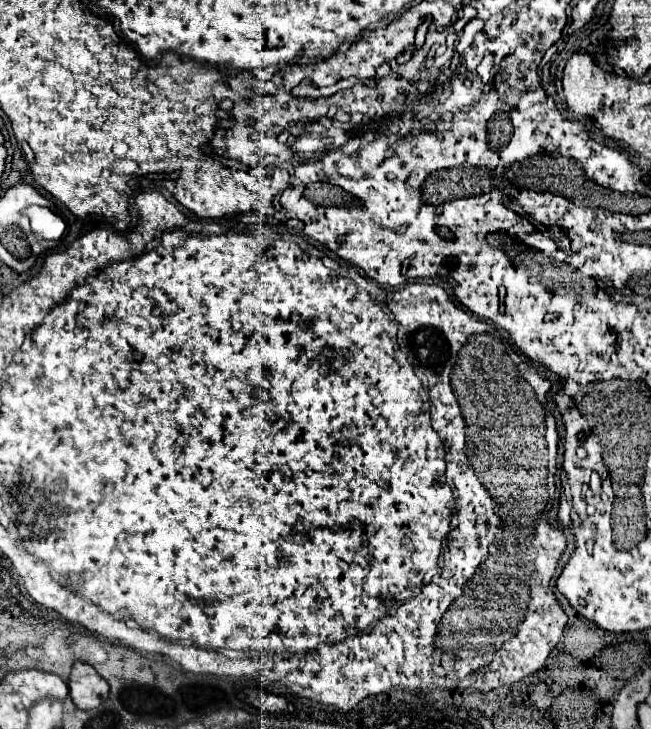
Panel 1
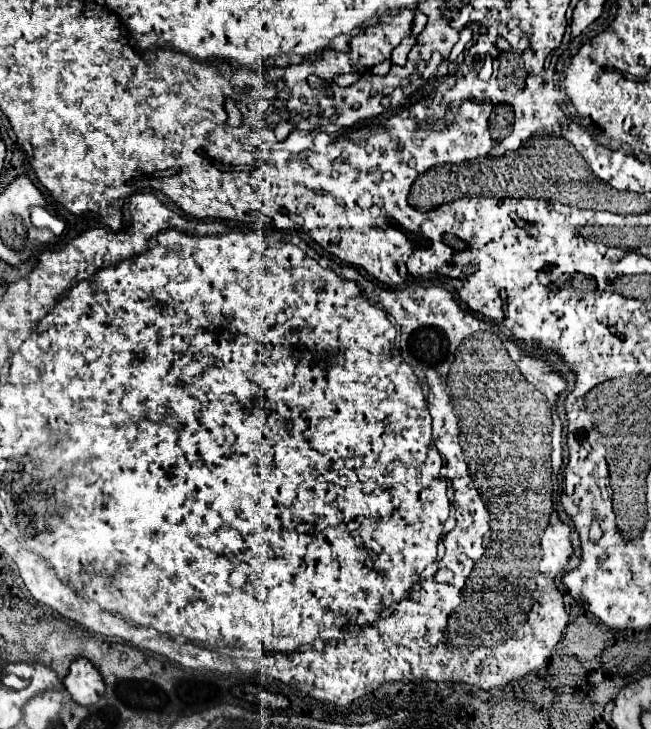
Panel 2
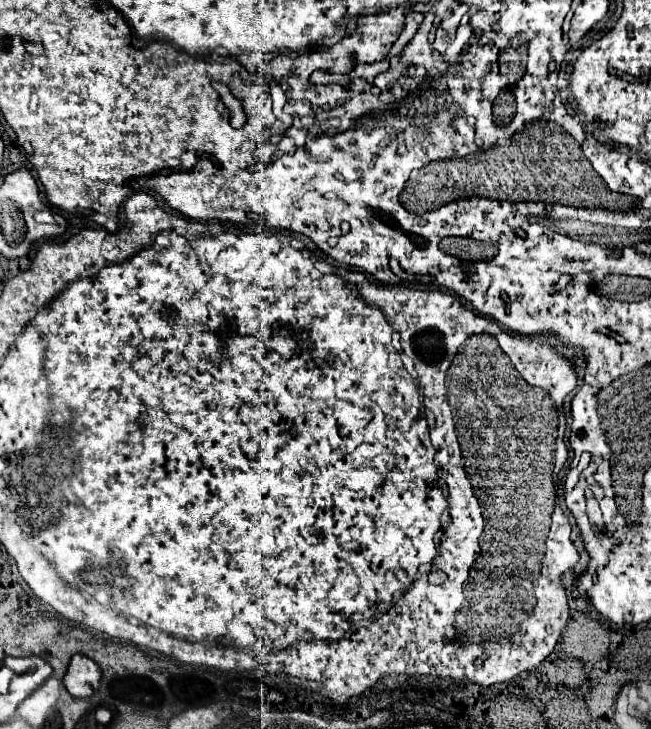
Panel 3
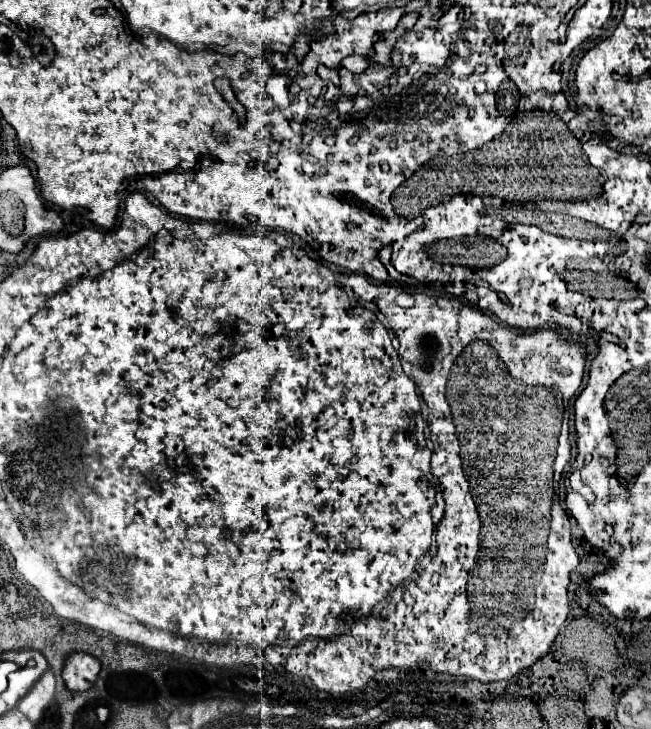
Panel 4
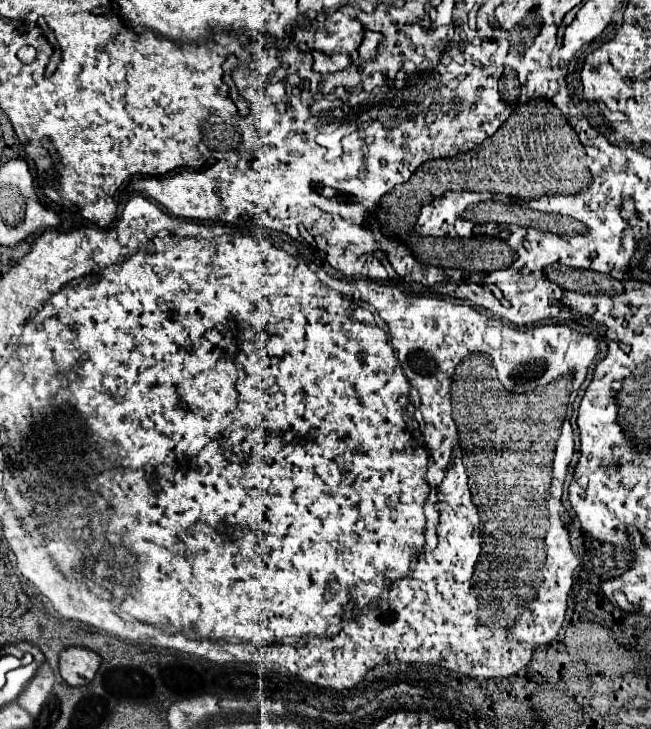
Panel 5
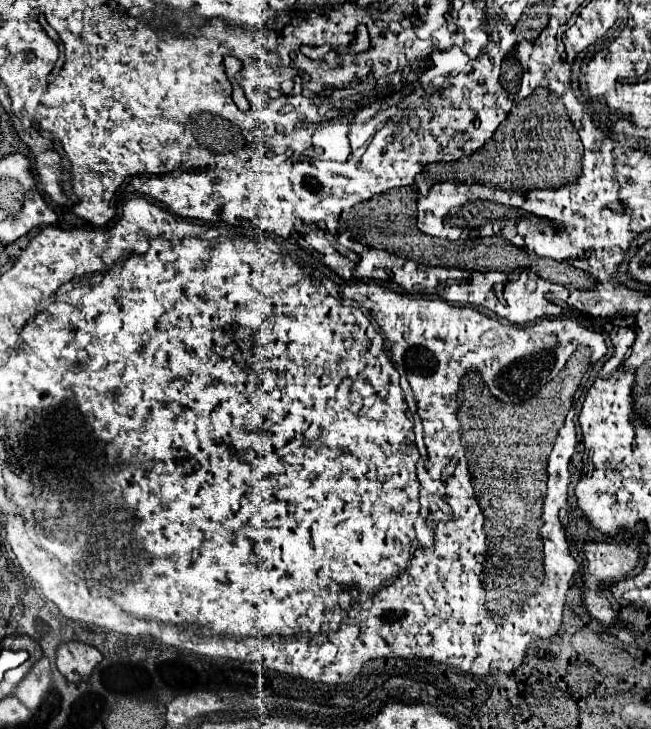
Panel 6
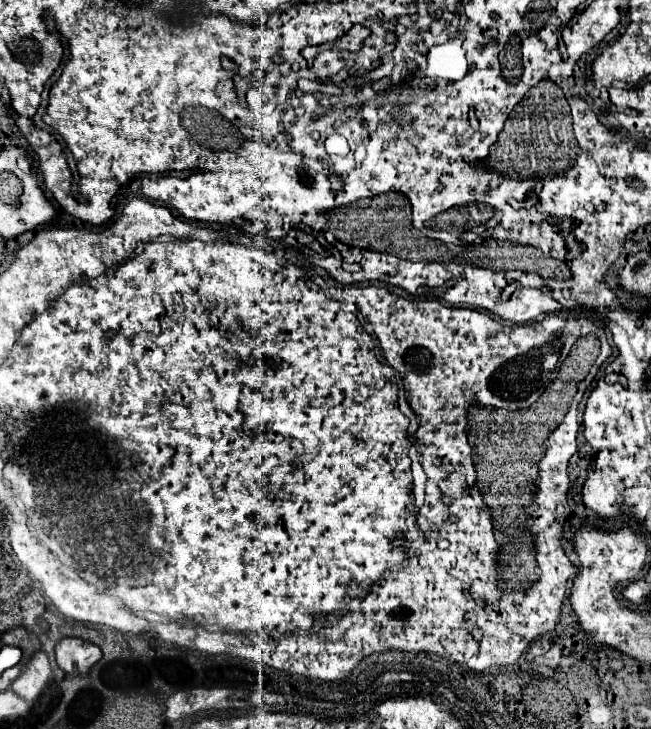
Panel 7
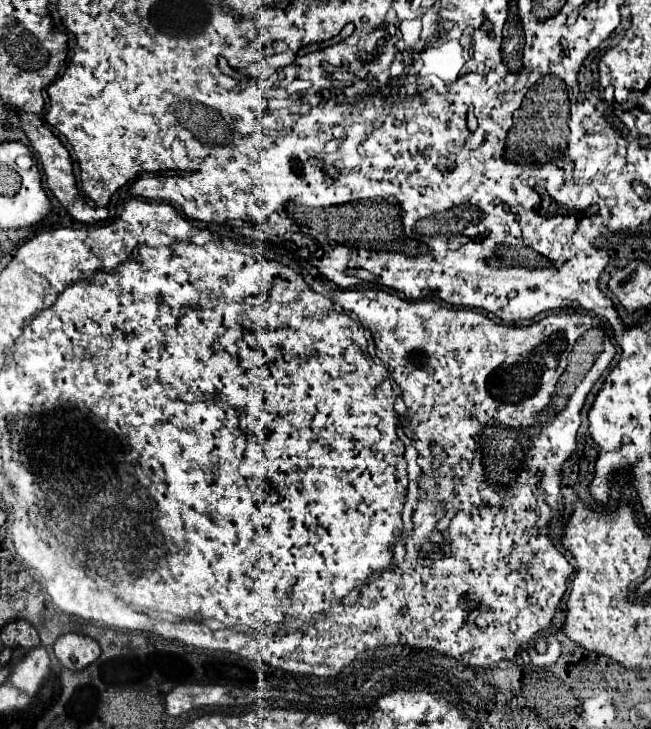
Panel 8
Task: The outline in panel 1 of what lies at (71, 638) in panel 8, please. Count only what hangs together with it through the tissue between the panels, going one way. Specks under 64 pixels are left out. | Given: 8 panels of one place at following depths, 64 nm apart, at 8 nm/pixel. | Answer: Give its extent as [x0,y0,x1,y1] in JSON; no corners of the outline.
[68,662,108,710]

